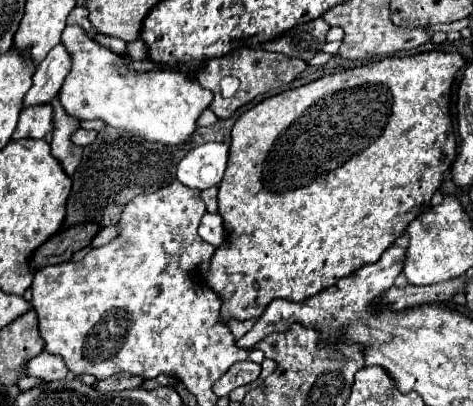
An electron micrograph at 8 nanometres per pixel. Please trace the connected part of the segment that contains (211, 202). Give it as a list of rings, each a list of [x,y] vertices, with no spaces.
[[[209,187],[207,191],[201,193],[201,197],[203,197],[209,213],[217,213],[217,189],[219,189],[219,187]]]

